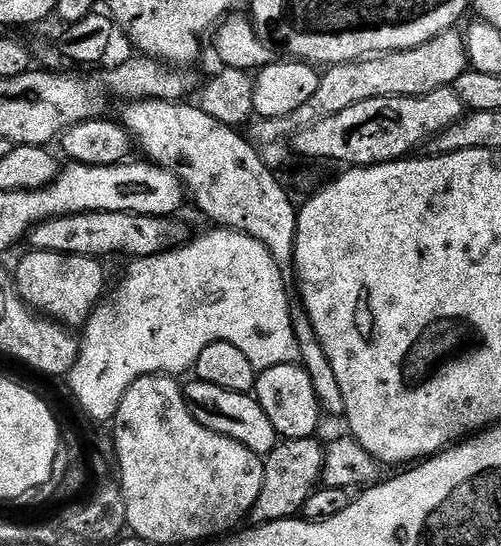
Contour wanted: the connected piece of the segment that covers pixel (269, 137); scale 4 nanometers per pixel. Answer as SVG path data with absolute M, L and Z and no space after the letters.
M456 29L442 33L426 41L426 45L418 45L414 49L386 51L382 55L372 55L353 63L338 63L329 66L321 74L318 89L310 96L310 101L294 109L294 113L273 119L257 118L251 124L251 127L253 126L252 135L250 134L251 142L261 145L260 143L276 143L284 138L287 140L297 135L302 129L309 127L314 121L334 117L334 113L342 113L342 109L350 109L350 105L358 105L358 101L370 101L374 97L387 95L434 93L434 89L455 85L458 77L462 77L462 73L469 70L469 67L465 36Z

